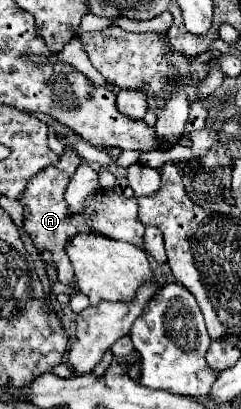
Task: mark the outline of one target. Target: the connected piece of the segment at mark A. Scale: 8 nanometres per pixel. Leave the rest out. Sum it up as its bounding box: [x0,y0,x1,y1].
[19,145,145,285]

